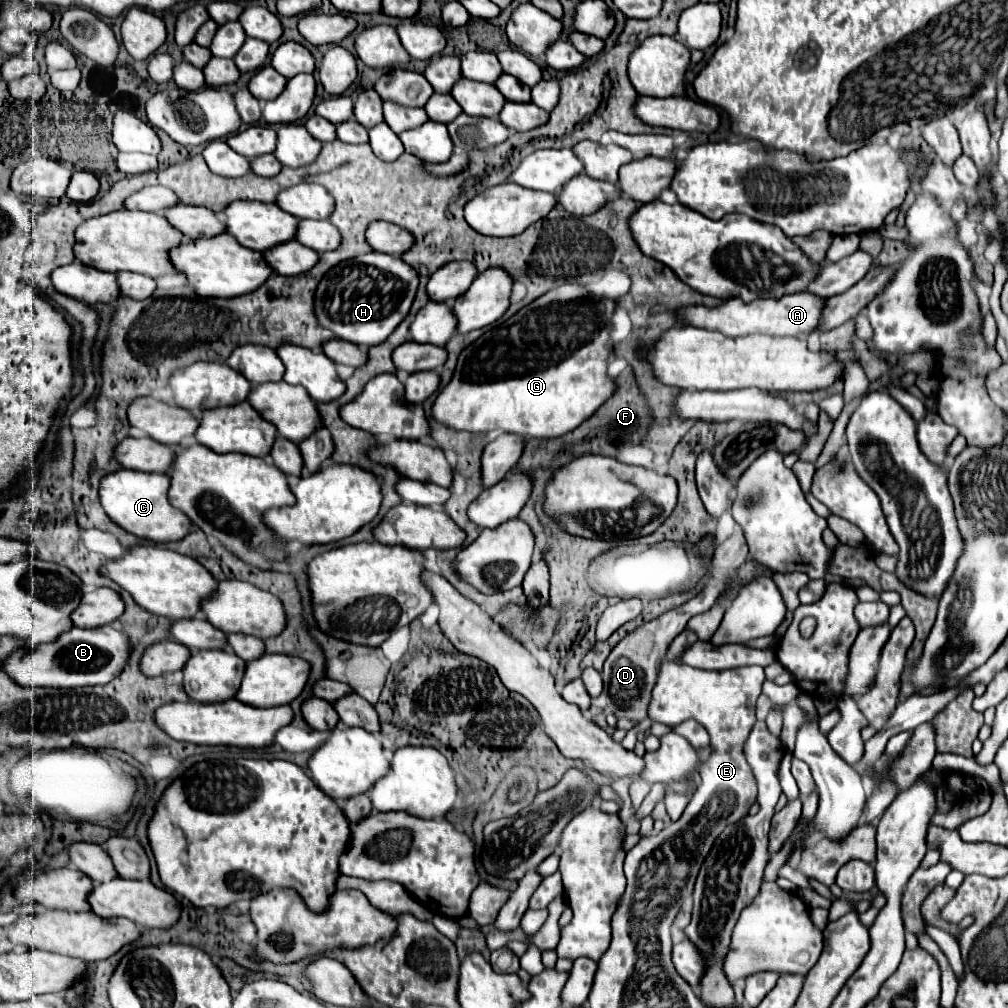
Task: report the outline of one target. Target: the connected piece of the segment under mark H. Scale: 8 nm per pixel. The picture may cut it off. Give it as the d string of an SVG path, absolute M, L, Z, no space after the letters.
M369 252L331 268L315 292L315 314L323 328L359 346L377 346L405 320L419 286L417 272L401 258Z

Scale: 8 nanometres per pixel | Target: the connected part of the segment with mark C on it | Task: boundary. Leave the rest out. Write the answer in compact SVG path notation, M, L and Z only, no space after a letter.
M119 470L101 478L101 504L107 516L127 532L151 542L175 542L191 532L193 522L169 504L169 474L147 474L137 470Z

